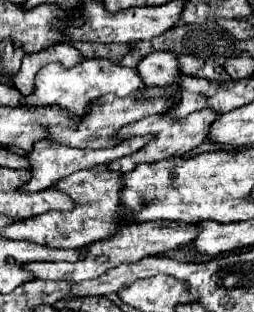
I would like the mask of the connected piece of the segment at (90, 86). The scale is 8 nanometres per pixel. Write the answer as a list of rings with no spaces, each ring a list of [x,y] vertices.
[[[85,58],[73,68],[65,68],[59,62],[47,64],[35,78],[33,92],[29,96],[23,96],[23,106],[61,106],[69,112],[69,116],[81,116],[91,100],[97,100],[105,94],[117,94],[117,96],[129,96],[143,88],[143,82],[133,68],[125,68],[119,64],[113,64],[103,58]]]

